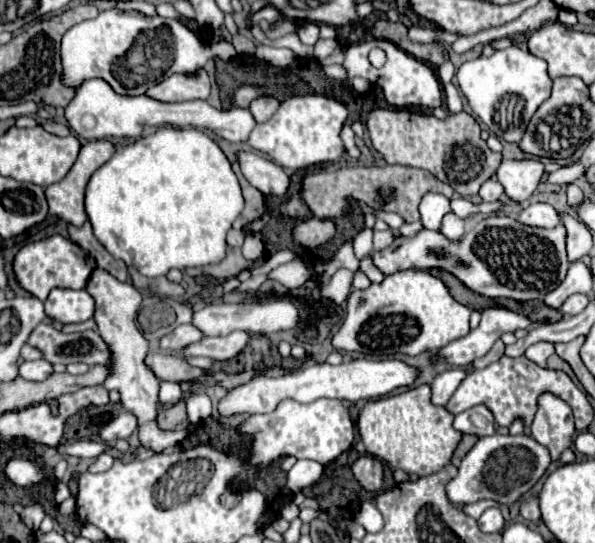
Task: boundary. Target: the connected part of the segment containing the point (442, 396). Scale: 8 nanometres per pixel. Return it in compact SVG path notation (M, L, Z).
M458 367L440 373L432 383L432 403L434 405L446 405L464 377L466 377L466 371L458 369Z

